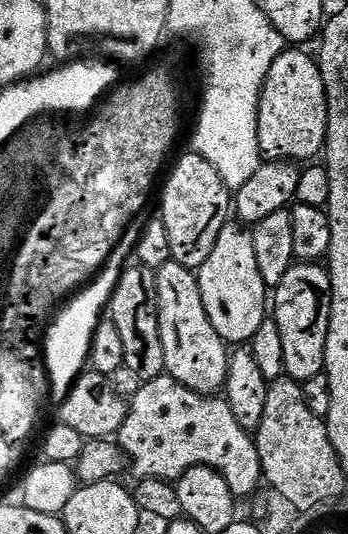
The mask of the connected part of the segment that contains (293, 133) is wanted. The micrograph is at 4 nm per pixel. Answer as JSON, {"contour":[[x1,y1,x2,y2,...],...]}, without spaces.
{"contour":[[293,46,281,52,261,88,257,133,259,150,266,161,309,162,322,155,329,125,327,94,320,63,303,51]]}

